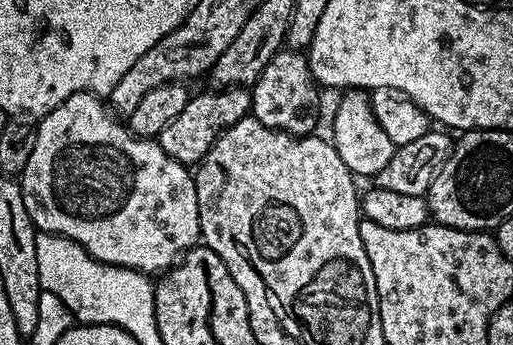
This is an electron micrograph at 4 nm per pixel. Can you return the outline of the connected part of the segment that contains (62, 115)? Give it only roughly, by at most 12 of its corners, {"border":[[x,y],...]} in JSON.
{"border":[[101,96],[37,122],[35,230],[161,275],[200,241],[194,174]]}

